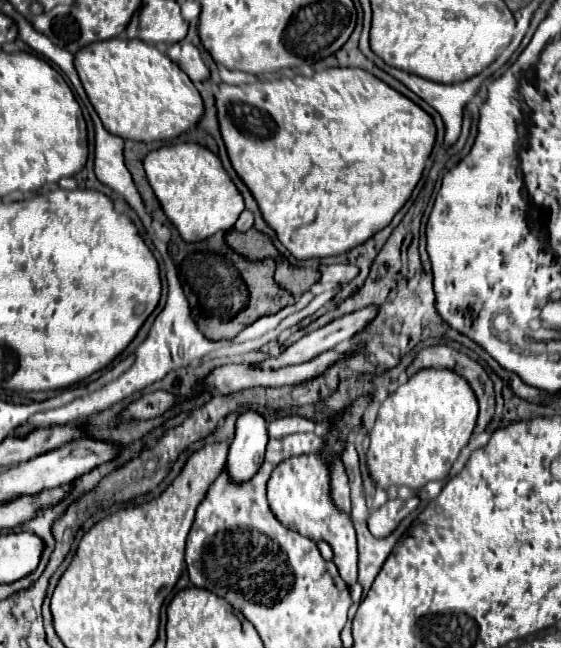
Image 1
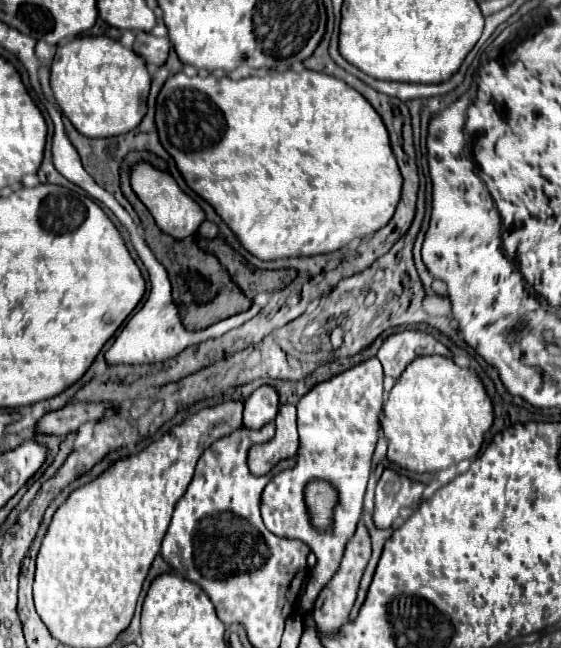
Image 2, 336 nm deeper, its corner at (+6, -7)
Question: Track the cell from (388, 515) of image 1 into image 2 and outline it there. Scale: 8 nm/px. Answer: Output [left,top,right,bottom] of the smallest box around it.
[374,469,424,529]

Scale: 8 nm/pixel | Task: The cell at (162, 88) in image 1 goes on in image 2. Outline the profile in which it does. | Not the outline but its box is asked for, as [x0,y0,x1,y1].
[50,35,150,137]

